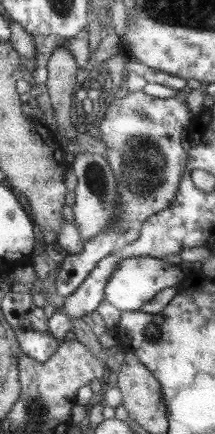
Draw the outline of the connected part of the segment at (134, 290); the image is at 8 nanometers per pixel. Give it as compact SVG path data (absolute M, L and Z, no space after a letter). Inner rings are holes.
M150 256L121 260L118 270L108 283L106 299L122 312L142 311L142 307L152 302L159 292L179 286L187 278L189 269L184 263L176 265Z

